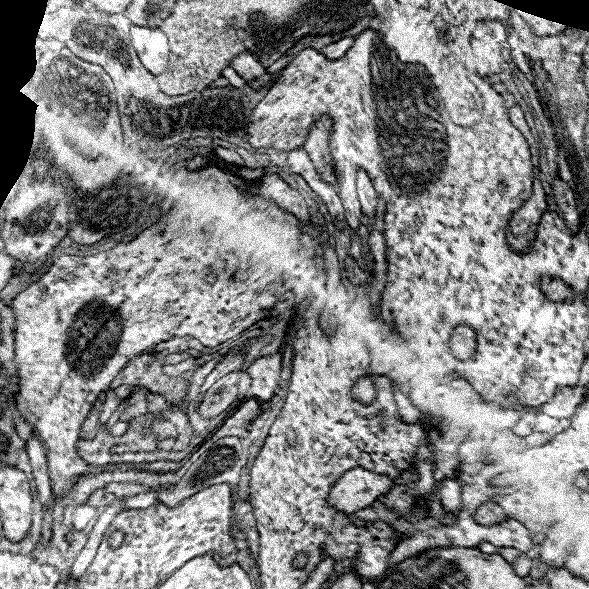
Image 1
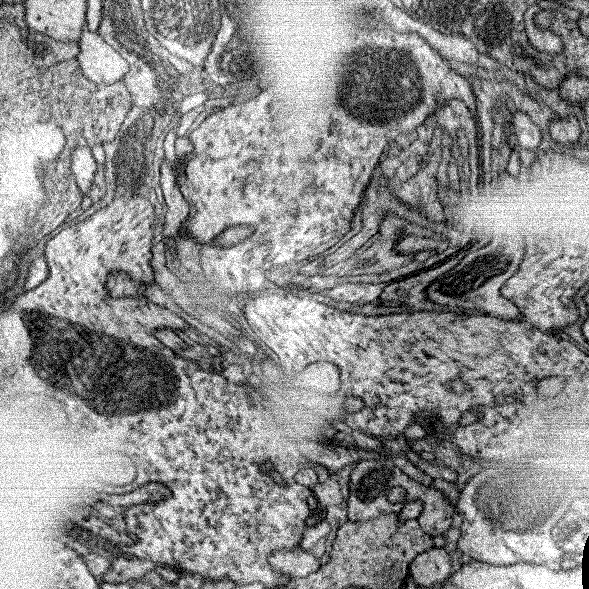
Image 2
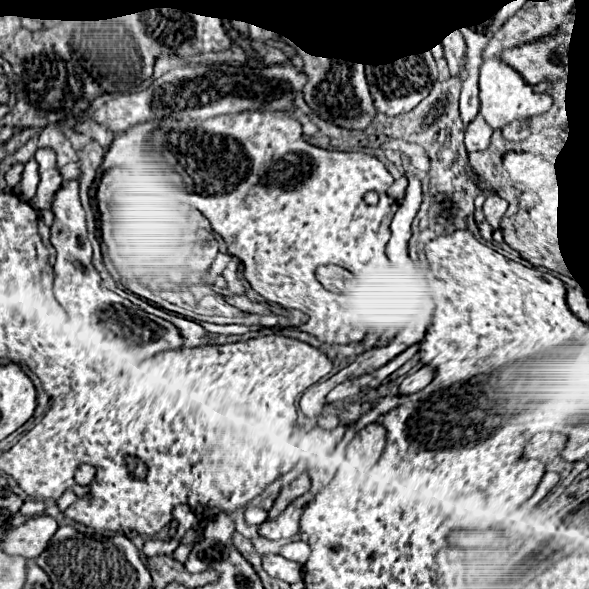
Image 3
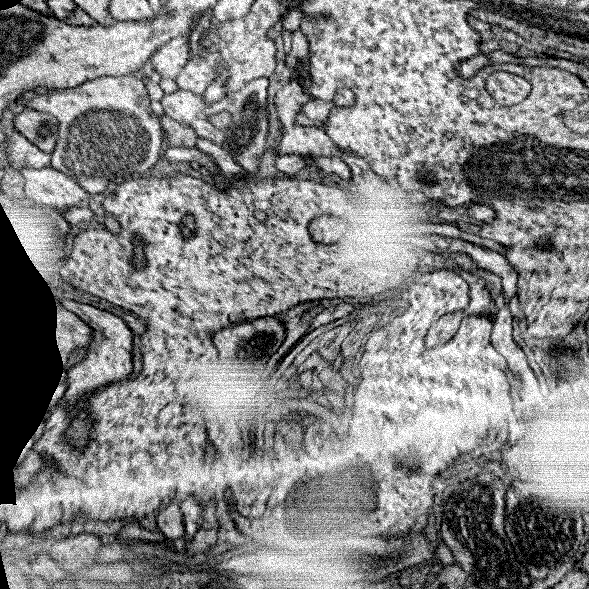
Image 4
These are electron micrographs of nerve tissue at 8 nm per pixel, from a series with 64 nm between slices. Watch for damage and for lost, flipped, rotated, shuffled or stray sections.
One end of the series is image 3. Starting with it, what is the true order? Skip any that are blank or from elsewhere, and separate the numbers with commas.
3, 4, 2, 1

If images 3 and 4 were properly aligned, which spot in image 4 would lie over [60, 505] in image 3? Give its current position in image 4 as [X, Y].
[99, 210]

